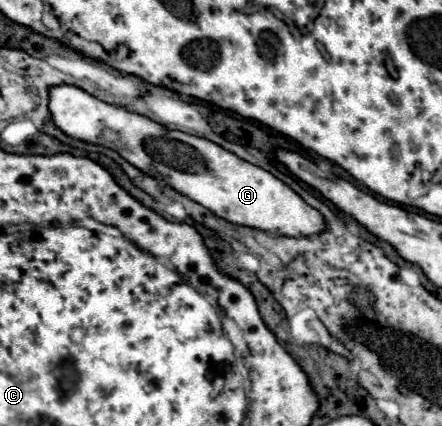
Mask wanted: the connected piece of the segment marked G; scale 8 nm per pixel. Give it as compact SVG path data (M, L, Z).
M74 85L50 89L50 113L56 127L60 127L66 135L118 151L128 163L146 175L160 175L172 189L200 203L216 217L284 237L312 237L324 231L324 217L320 211L308 207L308 203L300 199L292 187L262 167L236 157L208 139L166 129L164 125L138 113L130 113L124 107L94 99Z

